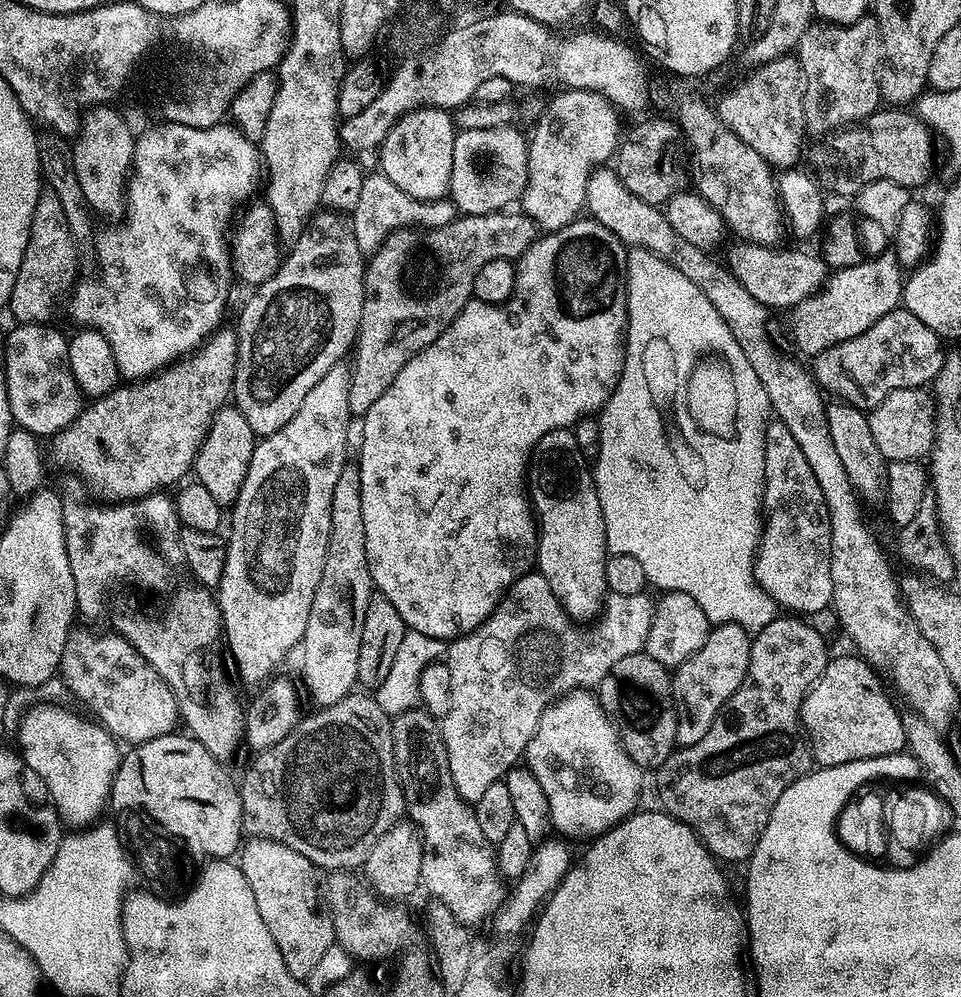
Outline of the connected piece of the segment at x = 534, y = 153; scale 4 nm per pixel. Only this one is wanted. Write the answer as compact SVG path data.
M570 88L553 96L532 136L530 132L528 184L522 197L524 215L545 233L557 232L585 211L592 173L615 157L622 139L621 113L602 94Z

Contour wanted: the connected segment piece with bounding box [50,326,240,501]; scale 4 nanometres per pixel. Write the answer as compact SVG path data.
M221 326L199 348L167 368L139 382L121 383L110 394L95 397L73 424L51 437L50 444L56 447L57 458L66 467L81 472L86 479L105 484L112 495L109 497L121 501L137 500L141 496L168 490L171 484L179 485L185 479L183 476L193 471L196 451L210 430L214 414L229 403L239 353L237 329Z

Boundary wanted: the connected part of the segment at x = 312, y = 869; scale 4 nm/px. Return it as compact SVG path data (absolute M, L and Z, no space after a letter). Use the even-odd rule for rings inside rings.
M252 838L249 841L249 844L247 841L243 845L242 851L239 853L238 863L242 874L246 874L246 882L250 882L250 890L254 890L254 902L258 902L258 914L262 914L262 922L266 922L266 930L270 930L270 938L274 938L278 950L282 950L282 962L286 962L286 970L290 970L290 974L294 974L294 978L307 981L308 976L314 974L314 968L318 966L318 962L325 957L326 950L330 950L330 946L336 943L336 931L334 930L332 913L328 911L327 903L322 899L322 880L316 877L318 875L318 869L316 865L310 862L310 858L302 858L302 854L290 850L290 846L280 844L276 840Z

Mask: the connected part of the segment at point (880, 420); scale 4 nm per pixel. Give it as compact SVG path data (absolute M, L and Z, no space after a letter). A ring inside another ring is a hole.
M927 387L894 390L878 407L867 413L871 433L888 462L893 460L919 460L931 457L936 446L938 431L938 405L936 397Z

